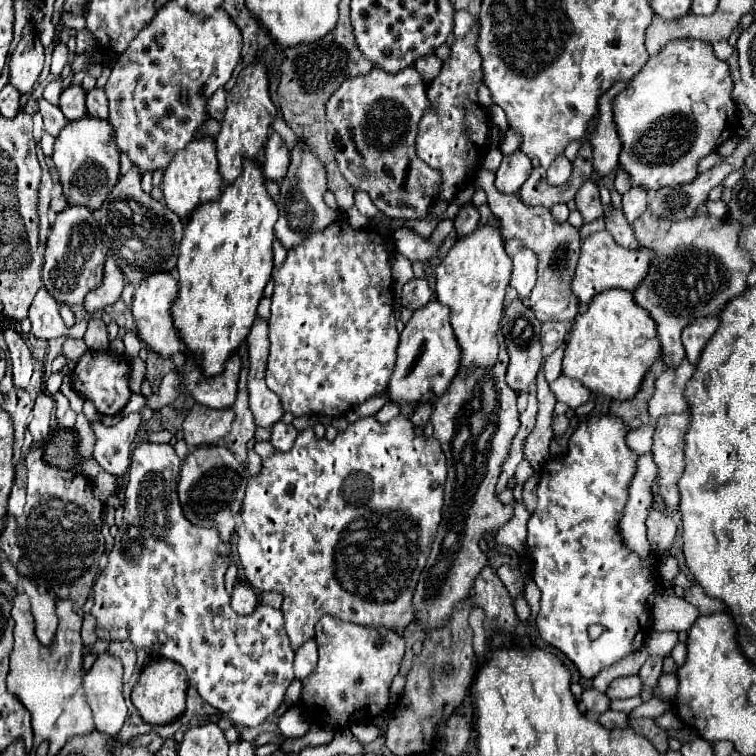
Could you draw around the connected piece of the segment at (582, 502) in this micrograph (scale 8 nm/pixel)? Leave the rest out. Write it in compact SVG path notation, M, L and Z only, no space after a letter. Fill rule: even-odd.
M612 415L584 419L572 433L566 455L544 465L538 483L538 507L528 521L526 553L534 563L532 579L542 591L536 627L542 639L560 649L586 679L594 679L600 671L638 651L652 633L648 599L656 591L656 583L642 571L642 561L626 549L618 535L618 519L636 467L636 455L624 443L626 433L628 427ZM592 623L606 627L598 639L588 637Z

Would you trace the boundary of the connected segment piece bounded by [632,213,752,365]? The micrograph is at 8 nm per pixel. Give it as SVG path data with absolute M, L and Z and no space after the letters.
M644 213L632 223L632 227L640 245L658 255L654 271L650 271L646 283L638 287L634 301L646 309L658 325L664 363L678 365L684 359L680 341L682 327L686 327L694 317L718 315L728 299L740 295L748 285L752 263L746 251L738 247L738 225L728 225L722 219L710 219L706 213L678 223Z

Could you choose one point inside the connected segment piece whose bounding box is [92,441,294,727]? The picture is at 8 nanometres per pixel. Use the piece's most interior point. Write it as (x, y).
(163, 589)

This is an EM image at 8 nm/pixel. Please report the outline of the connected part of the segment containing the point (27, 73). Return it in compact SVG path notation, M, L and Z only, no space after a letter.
M24 35L10 55L10 83L20 93L32 93L44 65L44 45L38 35Z

